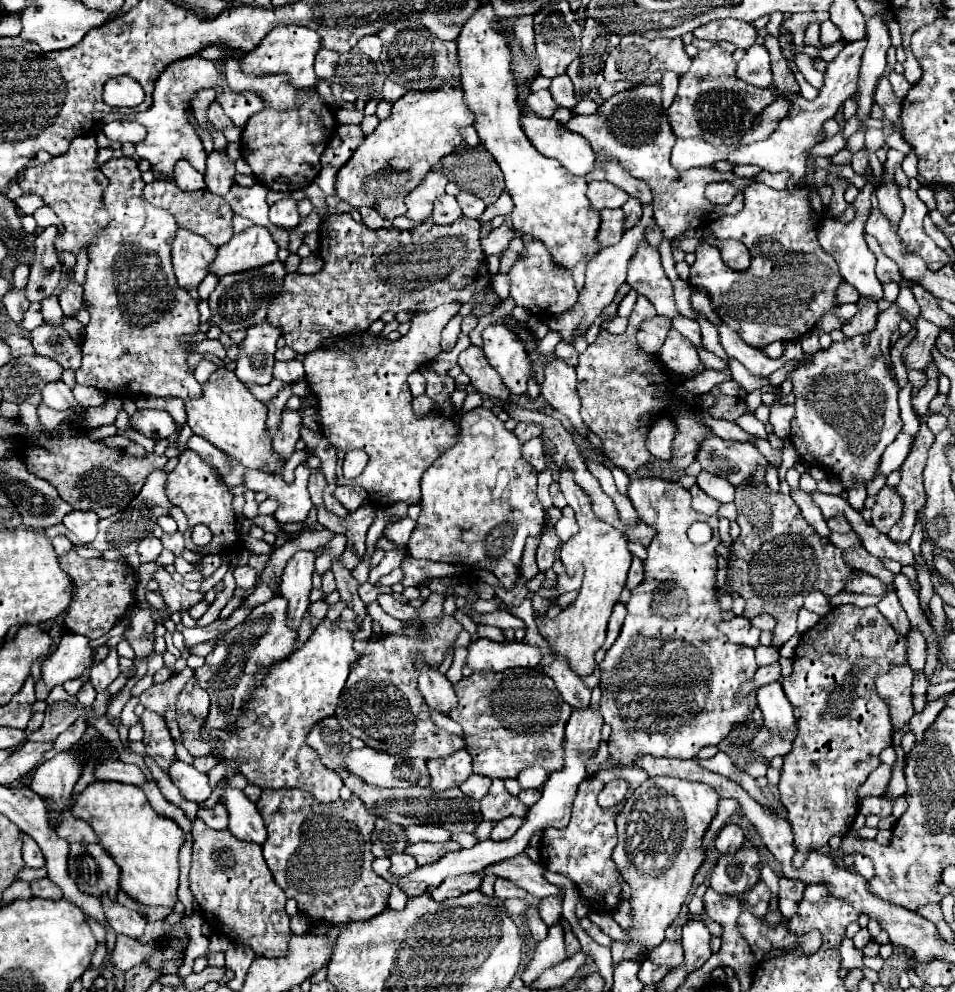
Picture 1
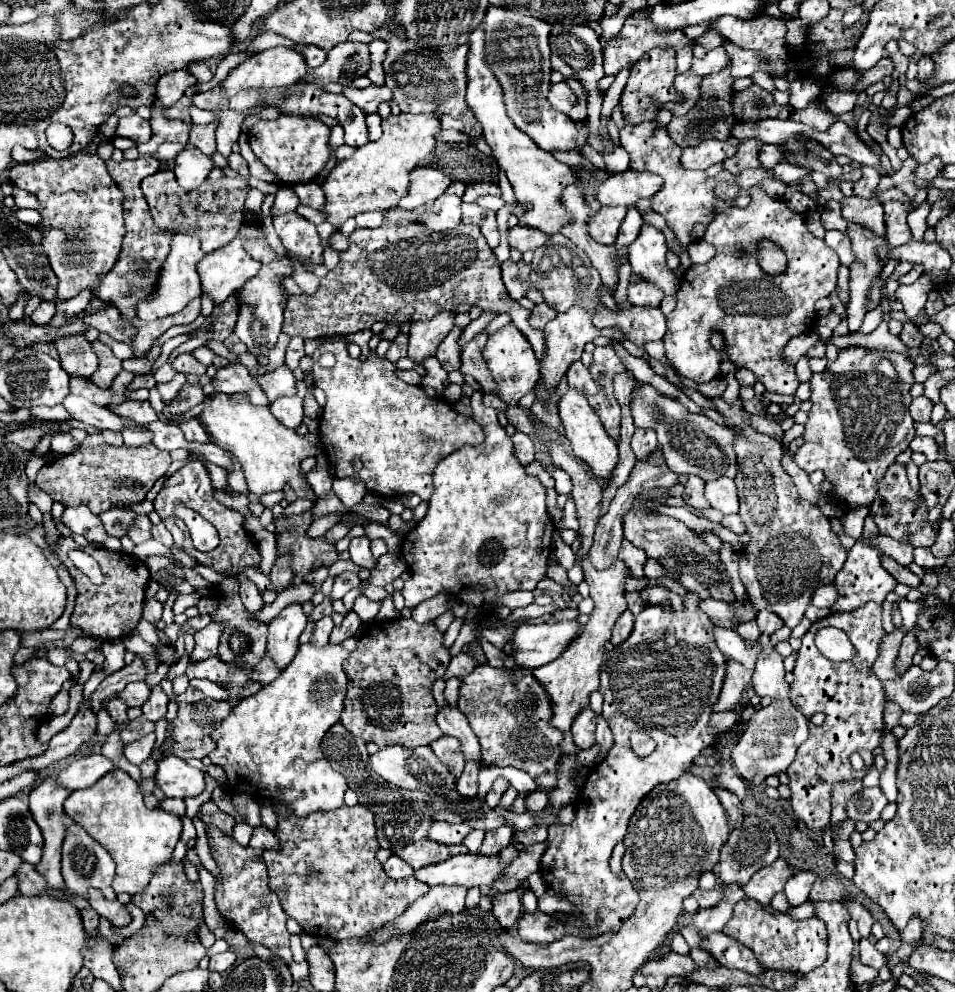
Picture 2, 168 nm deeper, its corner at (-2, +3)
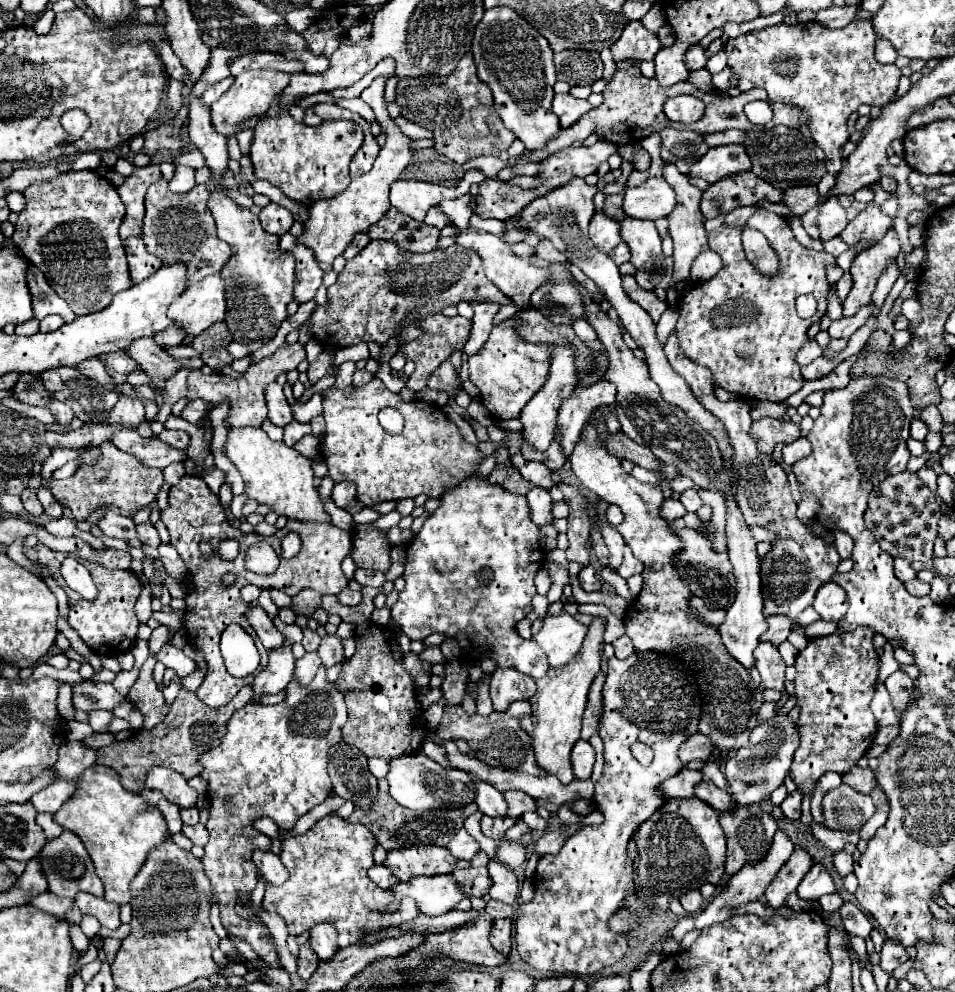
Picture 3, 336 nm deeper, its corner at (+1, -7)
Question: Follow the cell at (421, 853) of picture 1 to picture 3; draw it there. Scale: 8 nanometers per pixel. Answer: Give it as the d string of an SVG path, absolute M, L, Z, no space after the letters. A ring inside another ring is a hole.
M424 846L424 848L404 848L400 852L388 852L384 866L392 868L394 876L400 882L406 882L414 876L436 876L450 874L458 868L468 868L468 860L458 860L448 854L446 848L440 846Z

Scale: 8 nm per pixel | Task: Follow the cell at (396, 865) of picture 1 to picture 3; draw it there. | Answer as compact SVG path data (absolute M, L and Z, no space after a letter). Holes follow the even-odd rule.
M374 864L374 866L368 870L368 876L370 876L380 888L384 888L384 890L392 888L394 884L398 884L396 876L394 876L386 866L378 866L378 864Z

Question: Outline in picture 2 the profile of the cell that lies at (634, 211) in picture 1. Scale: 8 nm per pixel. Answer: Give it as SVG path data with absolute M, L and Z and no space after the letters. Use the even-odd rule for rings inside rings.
M629 208L623 224L621 224L621 230L619 230L619 236L617 236L617 242L615 246L621 250L621 248L627 248L639 234L641 230L641 224L643 224L643 218L641 214L637 212L637 208Z

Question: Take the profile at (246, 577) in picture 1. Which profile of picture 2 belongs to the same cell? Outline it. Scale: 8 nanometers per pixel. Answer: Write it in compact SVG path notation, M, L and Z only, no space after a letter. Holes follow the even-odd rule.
M243 580L243 582L241 582L239 596L241 596L243 606L245 606L245 608L247 608L247 612L251 612L251 614L257 614L257 612L265 606L265 602L263 602L263 598L261 598L261 592L259 592L259 588L257 588L253 582L249 582L249 580Z

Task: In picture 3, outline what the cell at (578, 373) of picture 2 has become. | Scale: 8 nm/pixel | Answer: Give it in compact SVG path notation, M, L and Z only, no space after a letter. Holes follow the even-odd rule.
M606 380L590 386L578 386L572 390L572 394L562 402L558 412L560 444L566 456L572 454L580 430L590 420L594 408L602 404L614 404L614 402L616 402L616 386Z

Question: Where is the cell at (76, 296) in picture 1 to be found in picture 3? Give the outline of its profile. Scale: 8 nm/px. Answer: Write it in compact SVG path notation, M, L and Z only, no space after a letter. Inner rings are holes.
M138 338L124 350L132 360L136 360L138 366L148 376L164 376L170 378L180 368L198 370L204 366L202 358L188 358L188 360L174 360L166 354L164 348L160 348L152 338Z

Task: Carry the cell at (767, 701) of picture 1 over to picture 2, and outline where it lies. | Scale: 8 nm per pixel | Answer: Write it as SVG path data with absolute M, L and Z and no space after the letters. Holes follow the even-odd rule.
M769 636L759 638L761 654L757 658L755 674L753 674L753 686L757 696L769 696L773 700L787 698L789 696L789 684L785 682L785 666L783 656L775 650Z

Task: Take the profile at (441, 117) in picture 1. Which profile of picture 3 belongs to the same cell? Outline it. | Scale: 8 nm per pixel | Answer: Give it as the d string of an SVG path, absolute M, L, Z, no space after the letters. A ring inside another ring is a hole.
M378 76L360 95L366 104L370 104L370 108L376 114L376 122L382 126L382 132L386 134L386 144L380 148L374 168L362 174L360 178L354 178L344 192L332 198L316 200L310 206L310 218L304 224L304 234L300 236L300 244L308 244L308 248L314 250L320 262L332 264L332 260L346 250L346 246L352 242L356 232L362 230L366 232L376 220L380 220L380 216L384 216L390 210L390 202L388 202L390 184L400 178L400 174L412 160L412 140L404 132L400 132L400 128L394 124L394 120L390 120L386 110L386 102L384 102L386 78L388 76Z

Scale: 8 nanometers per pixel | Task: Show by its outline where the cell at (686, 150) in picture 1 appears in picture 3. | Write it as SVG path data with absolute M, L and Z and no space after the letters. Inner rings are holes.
M718 146L718 148L710 148L698 162L692 164L690 176L704 178L710 184L714 184L716 180L720 180L724 176L750 170L750 166L752 166L752 162L750 162L750 156L746 154L744 148Z

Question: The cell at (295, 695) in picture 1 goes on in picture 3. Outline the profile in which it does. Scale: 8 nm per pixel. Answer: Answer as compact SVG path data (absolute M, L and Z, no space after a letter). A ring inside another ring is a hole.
M324 664L318 668L314 680L310 684L300 684L298 680L292 680L286 688L286 698L276 706L256 706L246 704L244 708L236 710L232 718L228 720L226 736L222 738L220 746L212 748L210 752L204 752L200 756L200 762L204 766L202 778L208 780L208 800L210 800L210 818L206 822L206 828L210 832L210 840L204 846L202 866L204 872L218 896L220 906L220 918L226 928L226 932L246 940L254 952L270 966L280 966L276 952L264 944L264 928L262 924L252 924L250 920L240 920L232 912L236 904L238 892L252 892L256 886L256 866L252 866L252 852L256 848L268 848L270 850L270 838L260 834L252 828L252 822L260 816L270 816L280 828L292 830L300 816L304 816L314 806L322 804L332 794L332 782L326 772L328 766L328 748L336 742L340 742L340 726L346 722L346 702L342 692L336 690L334 682L328 682Z

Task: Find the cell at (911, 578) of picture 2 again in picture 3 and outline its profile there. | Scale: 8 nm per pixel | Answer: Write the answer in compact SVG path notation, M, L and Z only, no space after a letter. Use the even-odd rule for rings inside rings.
M916 578L916 580L910 580L910 582L906 582L904 586L908 588L908 592L910 592L912 596L926 596L926 594L930 592L930 584L924 584L924 582L920 582L918 578Z

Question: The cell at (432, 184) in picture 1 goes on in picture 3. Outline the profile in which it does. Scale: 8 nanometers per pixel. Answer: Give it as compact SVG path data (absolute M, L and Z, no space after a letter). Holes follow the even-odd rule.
M470 169L456 187L418 182L418 180L398 180L390 188L390 202L398 212L422 222L426 212L434 204L446 198L458 198L468 193L472 184L480 184L485 179L482 172Z

